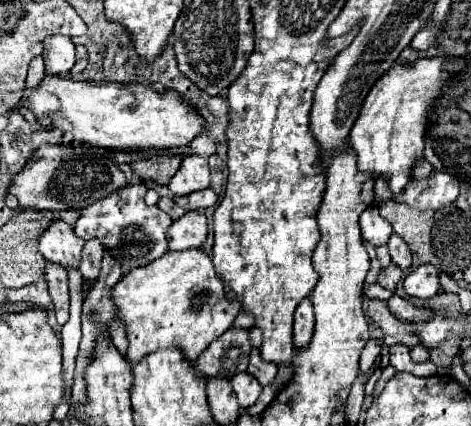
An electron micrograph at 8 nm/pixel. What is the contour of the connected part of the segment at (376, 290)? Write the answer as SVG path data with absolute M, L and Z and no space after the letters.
M366 285L366 291L364 291L370 299L380 299L380 301L388 301L390 297L394 297L394 291L386 291L384 287L380 285Z

